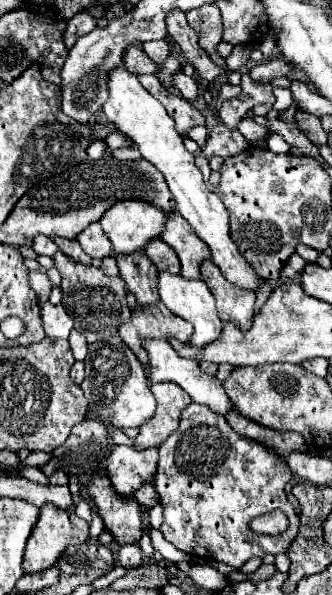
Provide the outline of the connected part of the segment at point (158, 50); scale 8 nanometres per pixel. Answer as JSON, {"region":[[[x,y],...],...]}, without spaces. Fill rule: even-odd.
{"region":[[[154,40],[154,42],[146,42],[144,44],[144,52],[156,62],[156,64],[160,64],[166,56],[168,56],[168,44],[166,42],[162,42],[162,40]]]}

